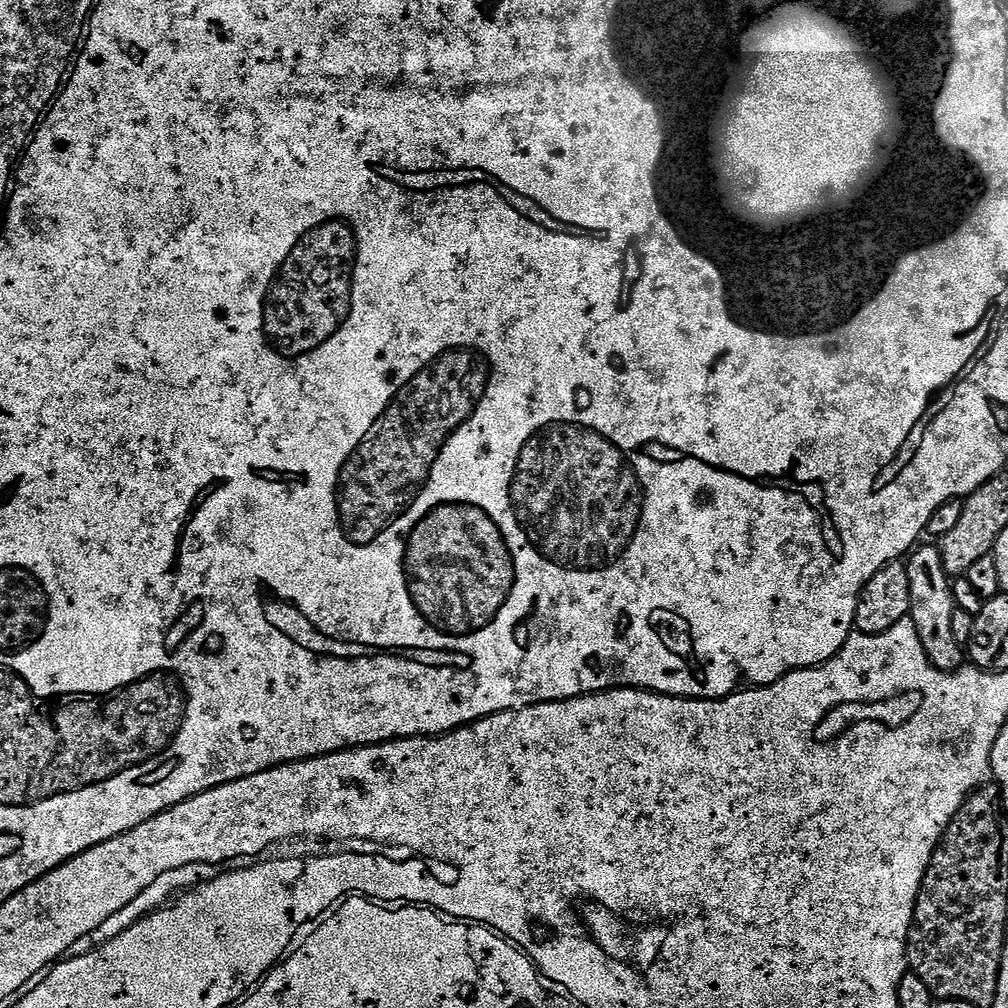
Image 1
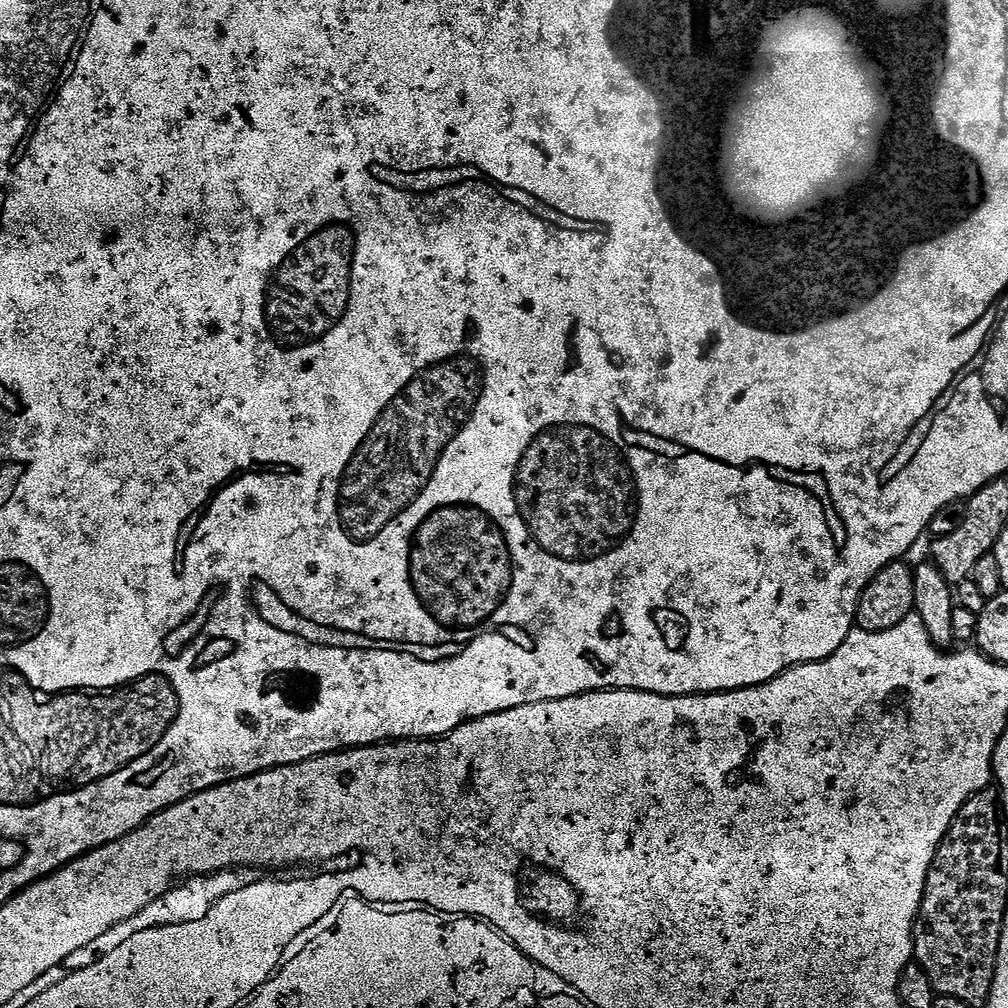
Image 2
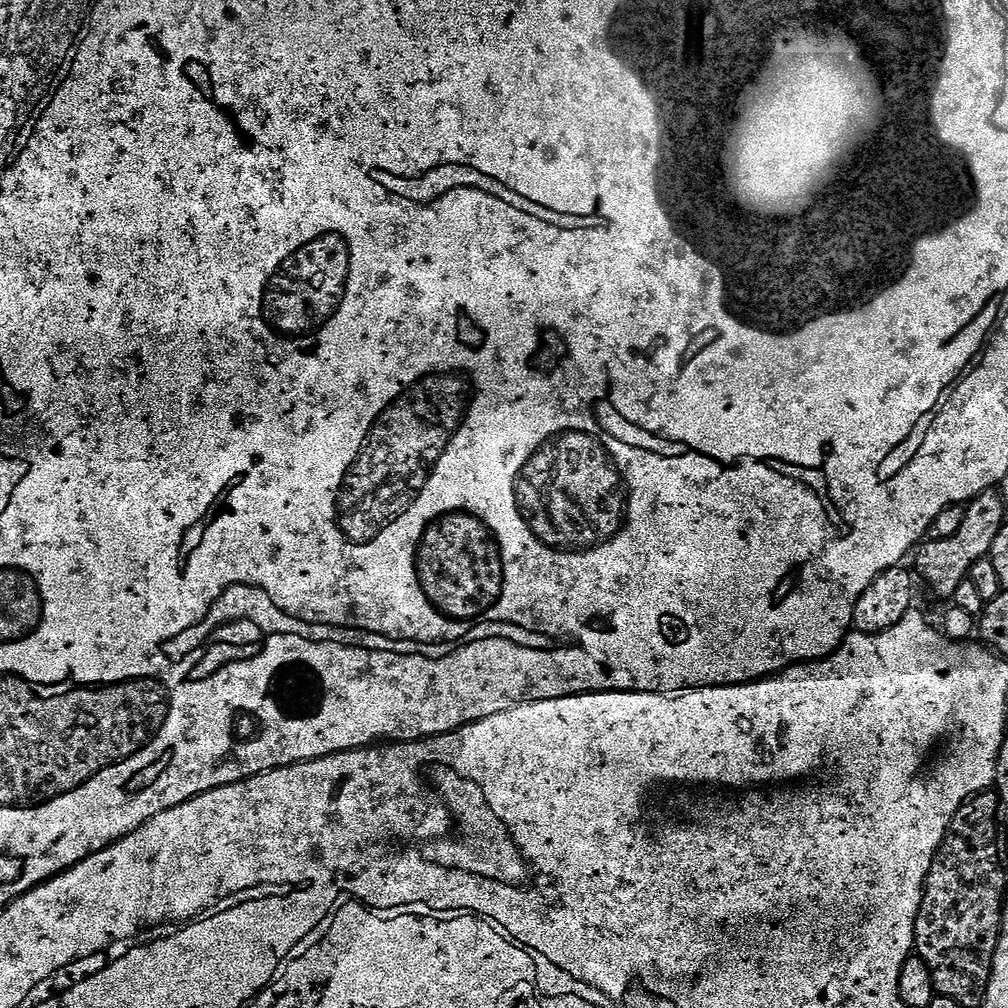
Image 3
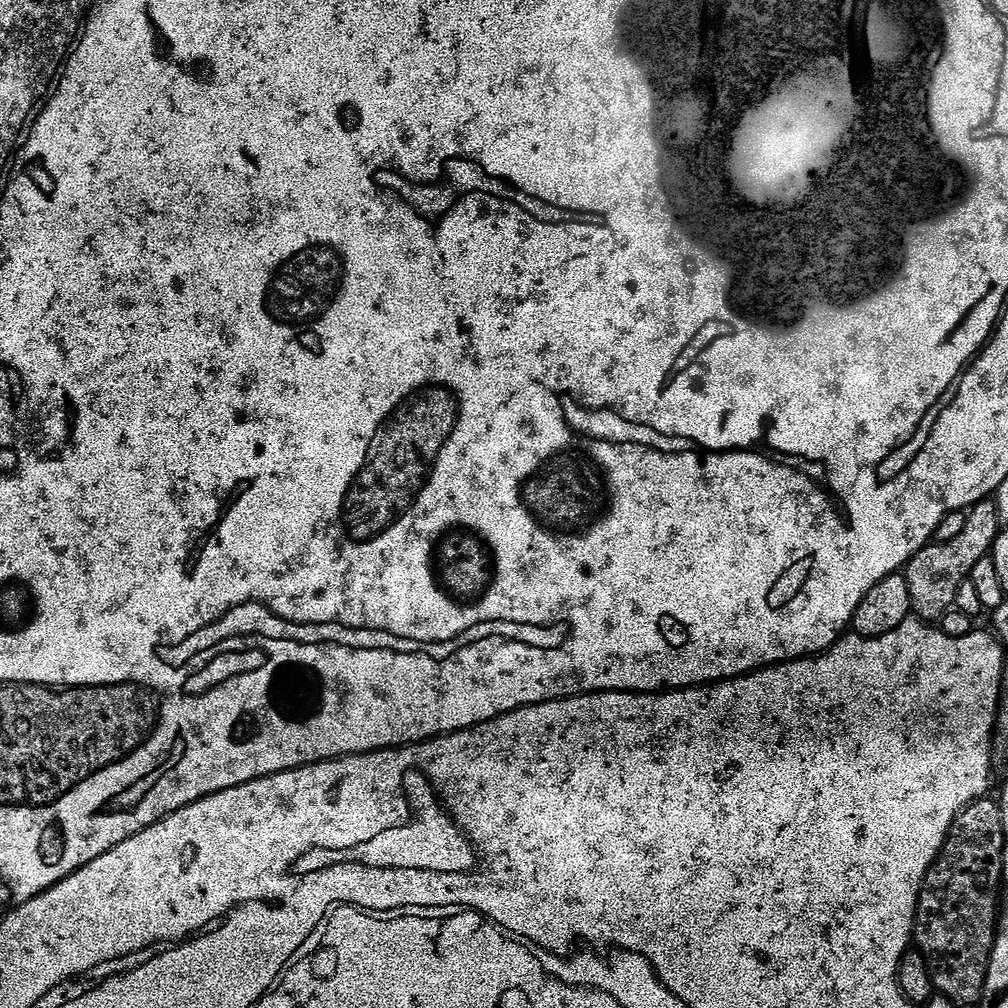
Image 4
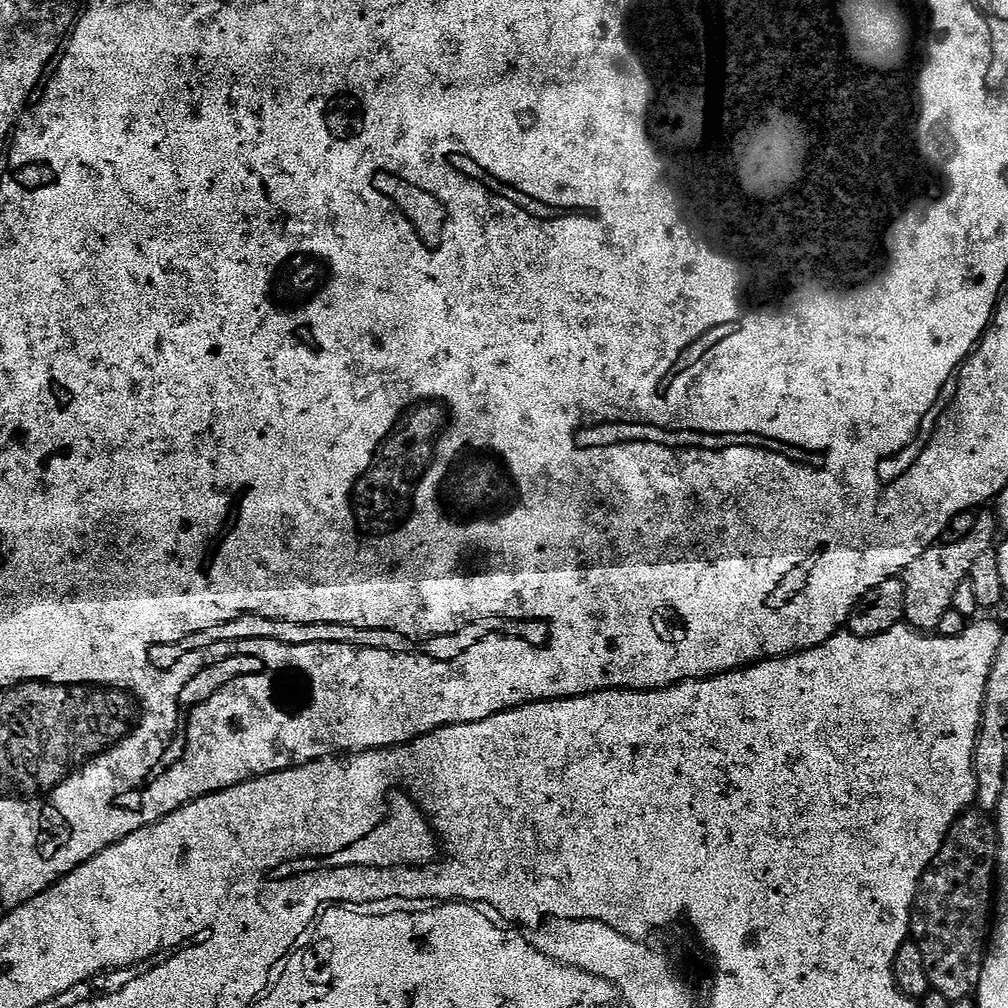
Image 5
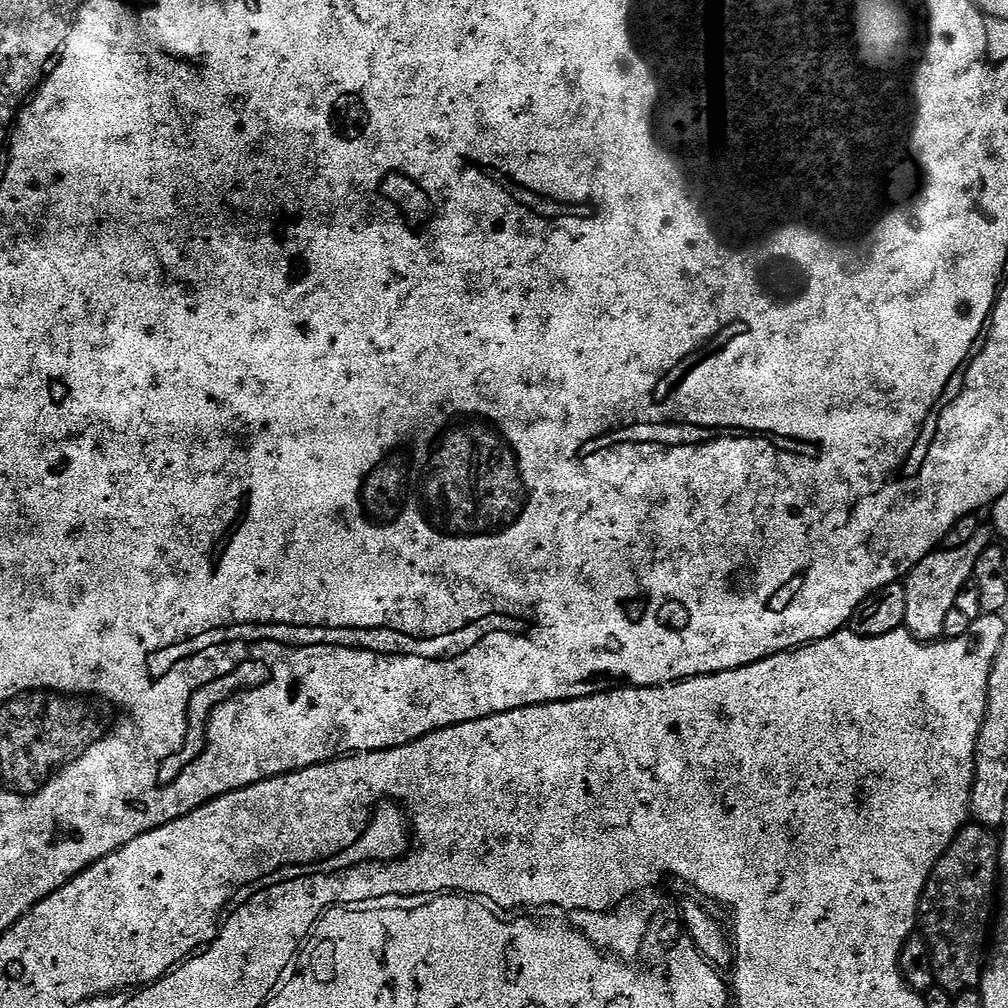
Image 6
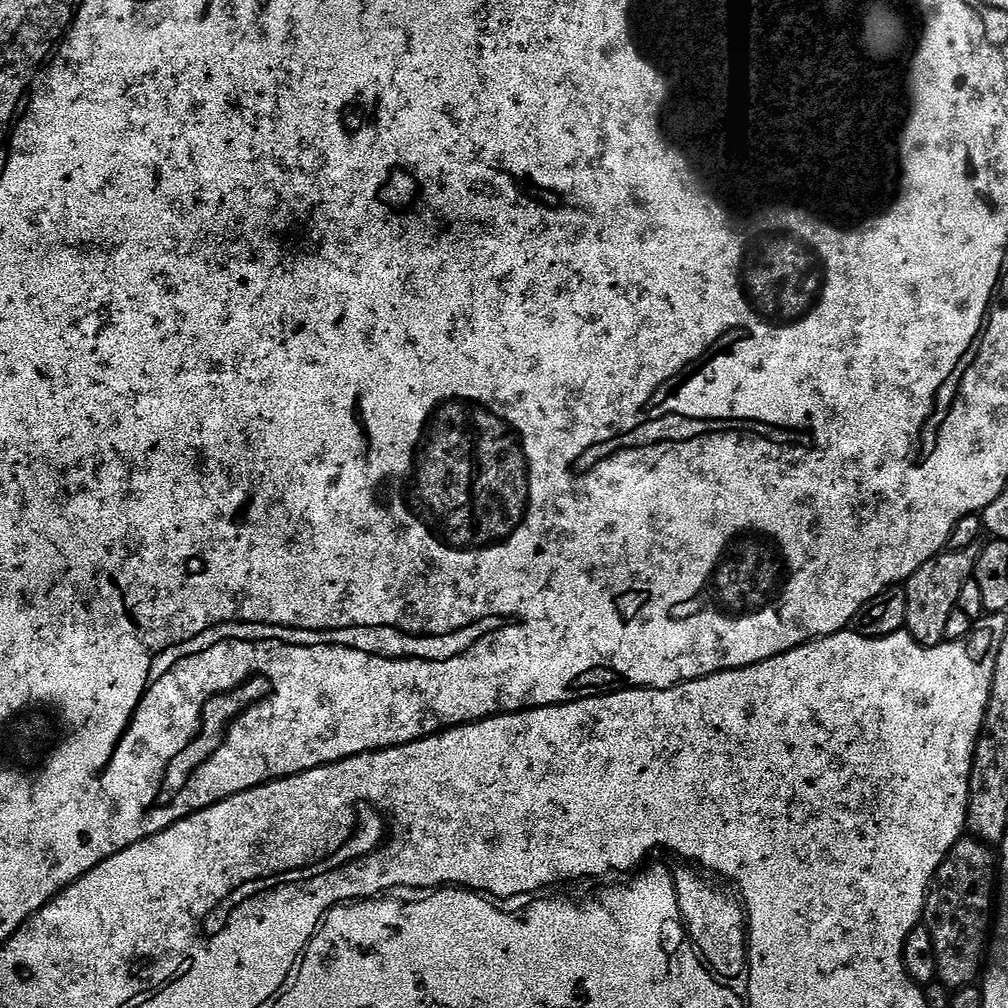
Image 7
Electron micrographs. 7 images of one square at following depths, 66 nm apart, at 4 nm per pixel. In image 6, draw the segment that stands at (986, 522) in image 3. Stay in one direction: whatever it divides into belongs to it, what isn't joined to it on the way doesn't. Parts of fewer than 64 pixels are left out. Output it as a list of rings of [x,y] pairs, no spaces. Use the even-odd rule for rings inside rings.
[[[972,546],[963,548],[949,548],[947,550],[934,550],[926,558],[922,558],[903,577],[904,594],[906,596],[906,614],[904,615],[903,627],[921,642],[936,642],[943,637],[943,622],[946,614],[957,605],[956,598],[964,588],[964,583],[969,582],[974,572],[974,561],[977,559],[977,549]]]

